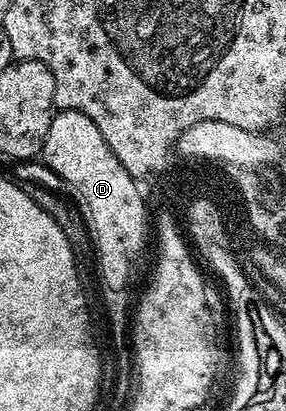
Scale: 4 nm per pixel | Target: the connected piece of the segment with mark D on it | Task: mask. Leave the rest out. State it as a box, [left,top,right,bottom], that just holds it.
[41,109,149,323]

